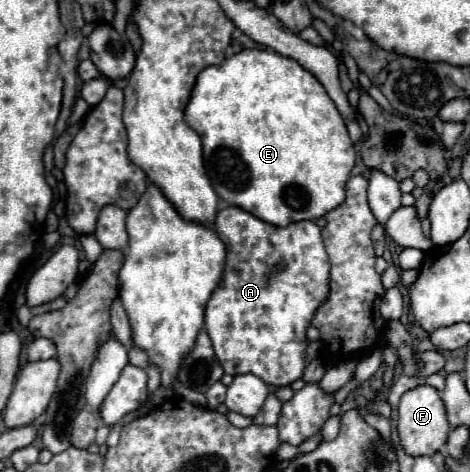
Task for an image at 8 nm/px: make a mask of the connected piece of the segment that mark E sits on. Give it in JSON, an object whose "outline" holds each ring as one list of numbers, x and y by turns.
{"outline":[[241,50,219,66,207,66,193,86,185,122,201,136,205,168,215,192,227,204,243,208,263,222,289,226,299,220,317,220,345,200,345,182,355,166,355,148,345,120,321,82,291,58,269,50]]}

